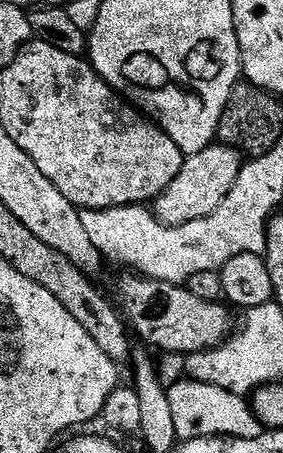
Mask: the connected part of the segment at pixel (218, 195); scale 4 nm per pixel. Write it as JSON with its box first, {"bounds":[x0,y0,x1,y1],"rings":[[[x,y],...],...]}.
{"bounds":[155,142,242,226],"rings":[[[220,142],[210,144],[199,154],[186,156],[185,165],[179,170],[179,174],[175,174],[175,182],[171,182],[166,192],[155,201],[157,219],[171,226],[183,226],[187,222],[207,218],[235,186],[235,178],[239,178],[242,163],[242,153]]]}

